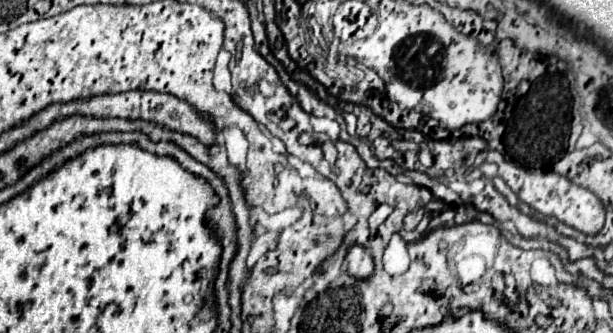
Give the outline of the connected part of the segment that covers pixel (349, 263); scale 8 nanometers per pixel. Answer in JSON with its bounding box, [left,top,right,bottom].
[346,245,374,279]

